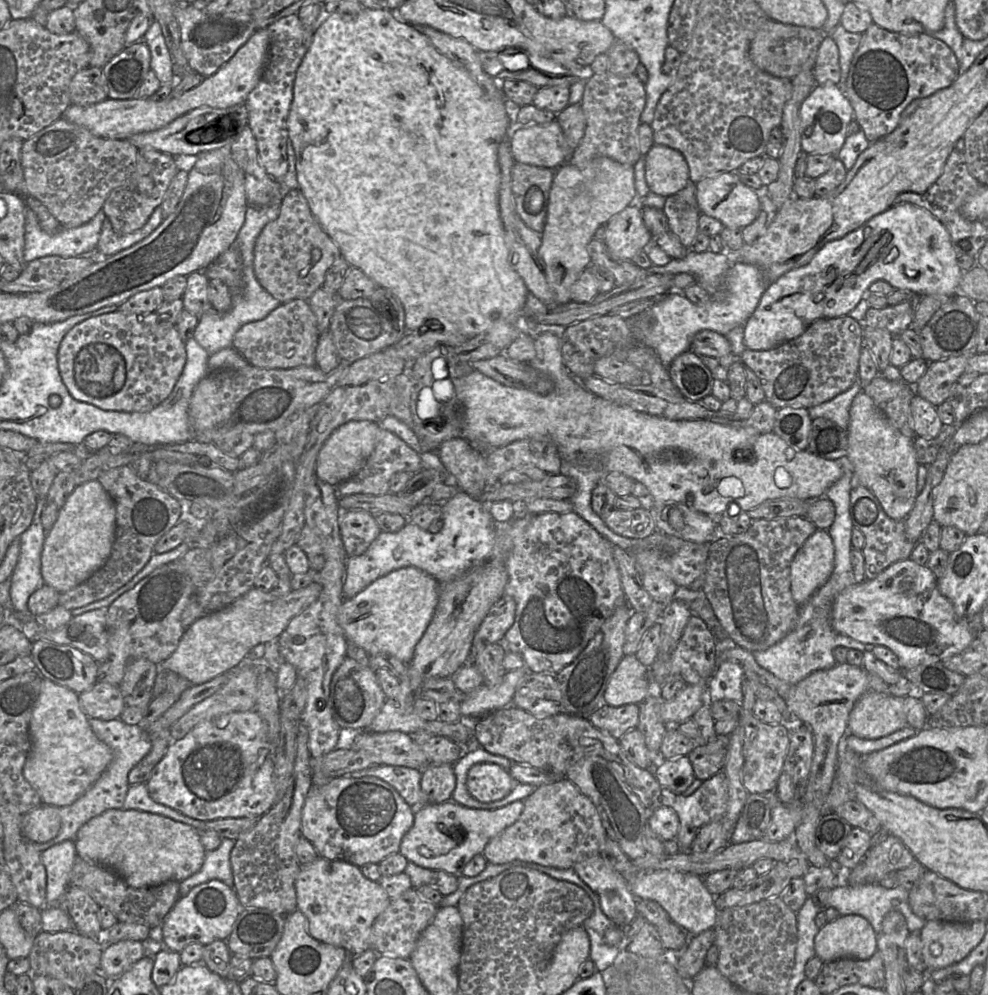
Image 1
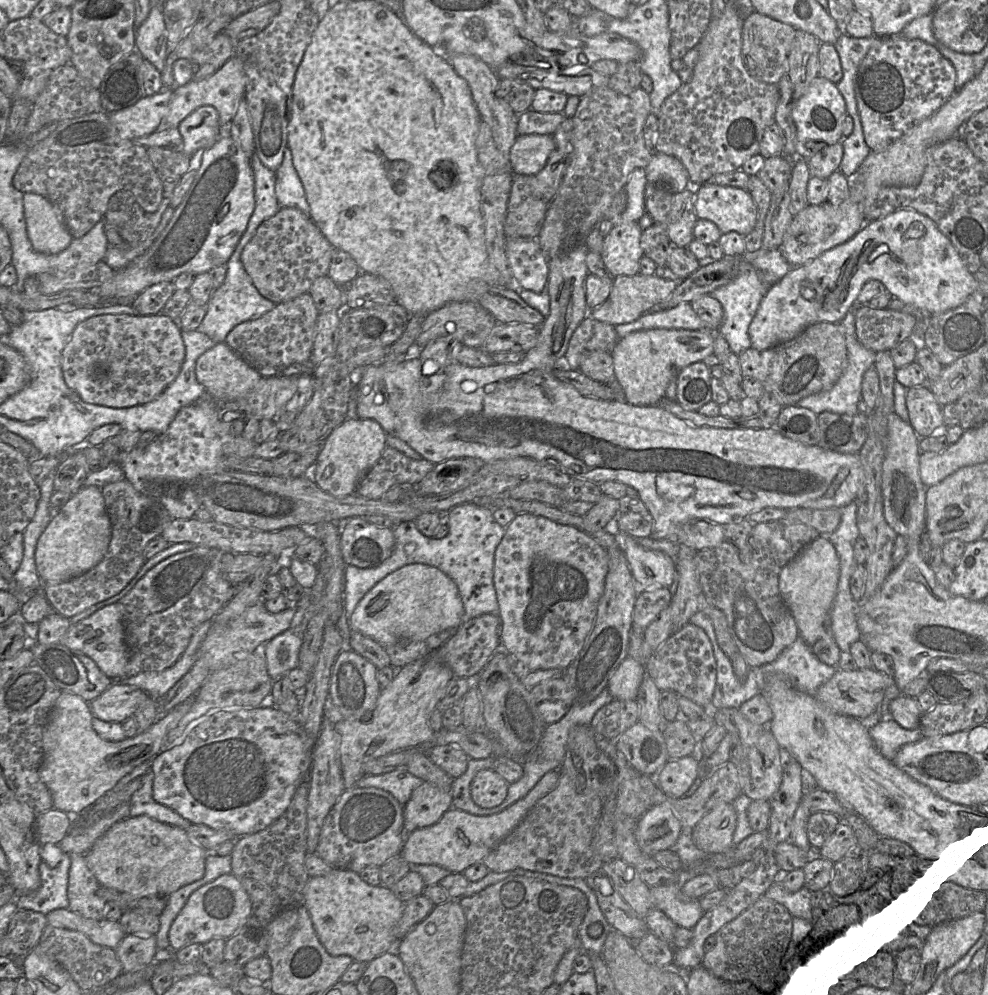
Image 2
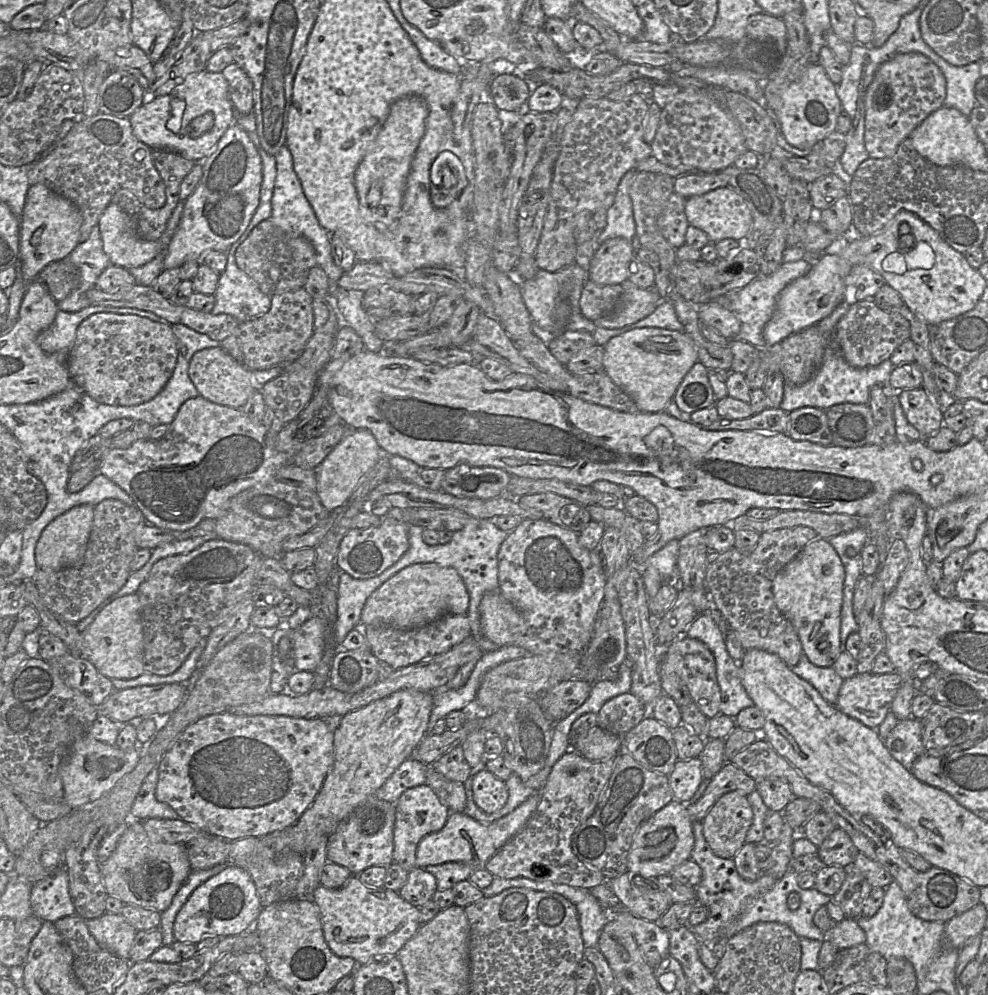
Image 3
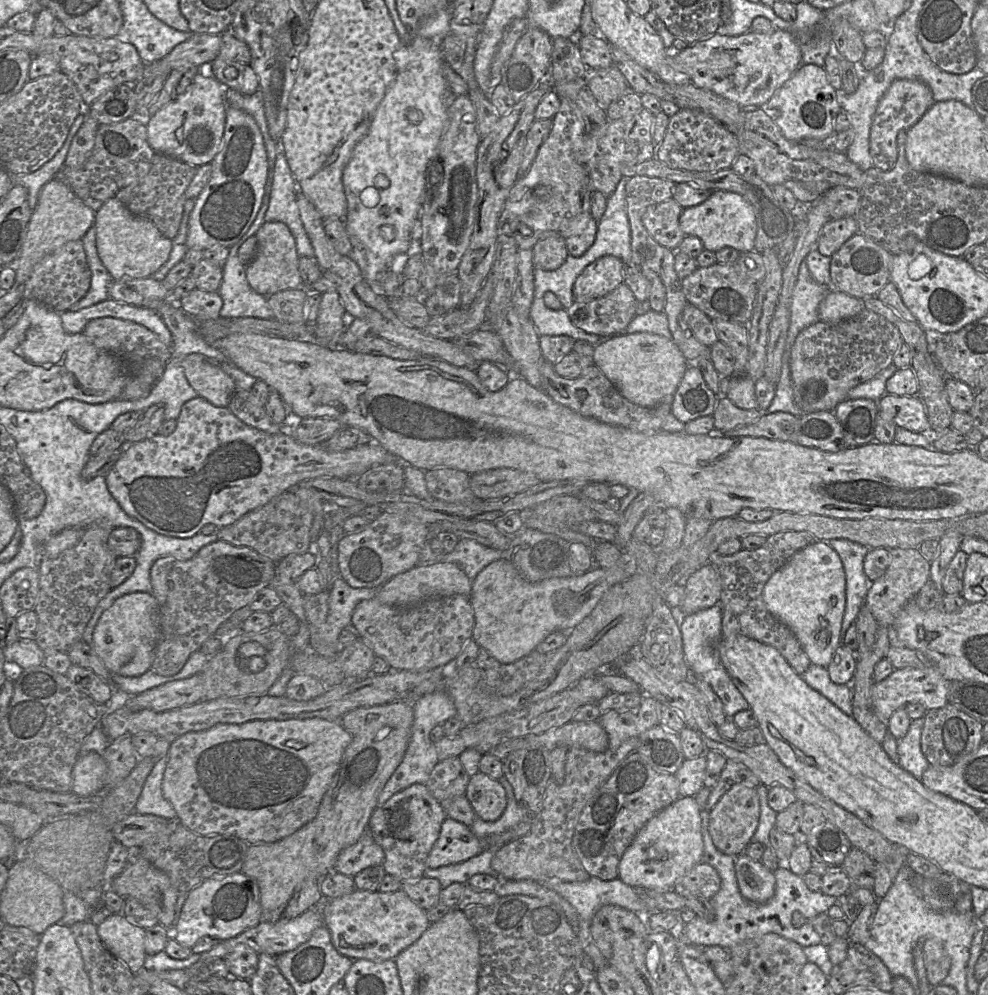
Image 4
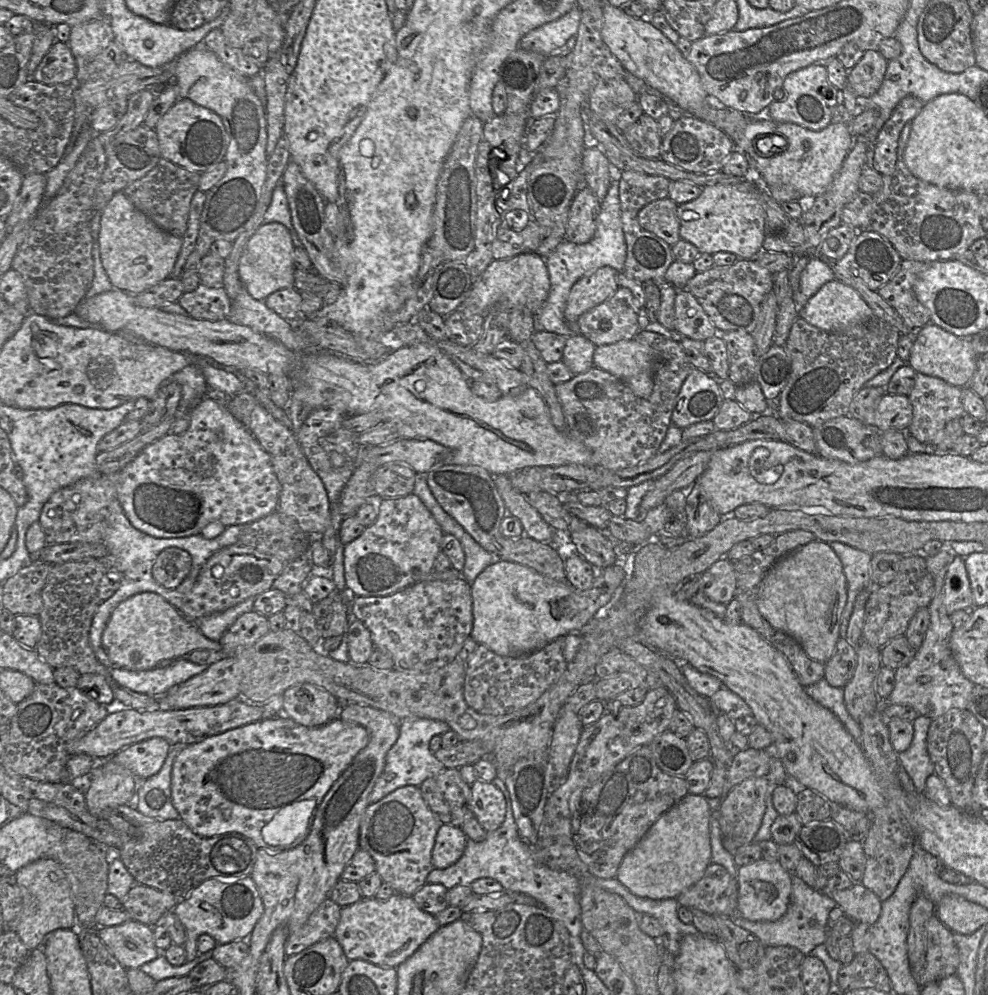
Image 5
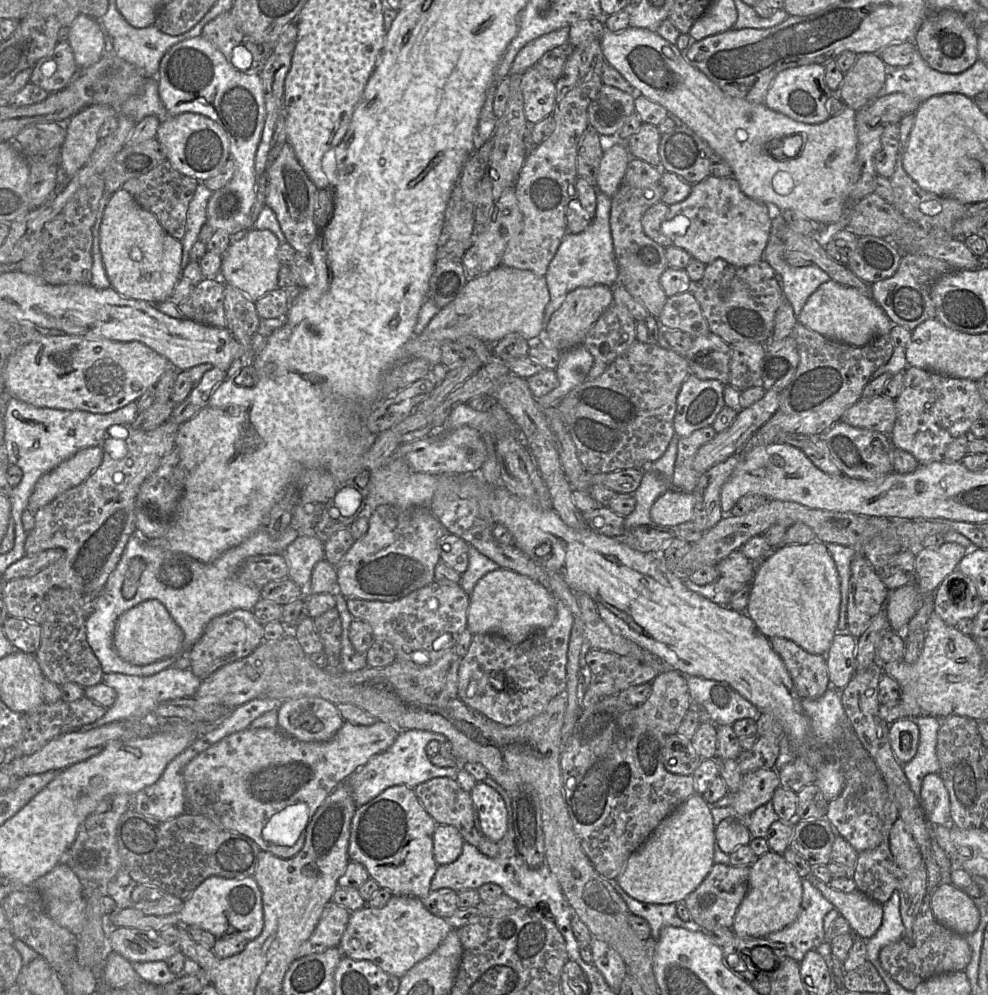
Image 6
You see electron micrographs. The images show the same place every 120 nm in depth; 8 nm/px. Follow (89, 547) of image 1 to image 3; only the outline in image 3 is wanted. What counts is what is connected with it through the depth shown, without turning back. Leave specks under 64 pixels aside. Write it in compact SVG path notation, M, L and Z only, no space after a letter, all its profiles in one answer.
M83 504L76 506L53 520L42 532L36 545L35 558L38 569L58 571L79 565L85 555L92 529L94 506Z

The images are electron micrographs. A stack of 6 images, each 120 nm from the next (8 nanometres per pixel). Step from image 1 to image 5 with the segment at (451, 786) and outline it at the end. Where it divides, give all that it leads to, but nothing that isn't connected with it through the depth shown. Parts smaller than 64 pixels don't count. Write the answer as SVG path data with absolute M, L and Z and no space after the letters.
M419 786L398 788L374 804L370 804L360 823L359 847L374 859L376 872L395 893L412 896L434 869L432 850L442 825L423 799Z

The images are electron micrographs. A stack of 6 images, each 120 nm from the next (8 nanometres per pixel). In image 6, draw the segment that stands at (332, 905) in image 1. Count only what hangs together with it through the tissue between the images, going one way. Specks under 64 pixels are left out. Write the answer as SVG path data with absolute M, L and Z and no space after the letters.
M392 895L382 908L366 904L350 913L339 948L353 960L369 960L383 971L401 978L415 964L433 953L452 927L443 917L431 914L421 899Z

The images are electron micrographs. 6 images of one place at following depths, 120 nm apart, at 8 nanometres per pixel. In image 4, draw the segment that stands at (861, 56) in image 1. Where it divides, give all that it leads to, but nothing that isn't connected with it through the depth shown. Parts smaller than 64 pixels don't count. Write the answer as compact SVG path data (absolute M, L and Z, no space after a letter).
M896 79L878 102L873 115L869 149L873 161L873 167L882 171L890 171L898 158L897 135L900 130L908 130L916 124L926 111L935 103L930 88L915 80Z

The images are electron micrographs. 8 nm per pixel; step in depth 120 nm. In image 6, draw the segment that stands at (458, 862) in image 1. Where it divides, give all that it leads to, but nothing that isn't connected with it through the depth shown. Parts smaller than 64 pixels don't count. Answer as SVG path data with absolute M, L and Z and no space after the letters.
M436 825L433 834L433 855L438 865L450 864L458 859L464 839L459 831L450 825Z

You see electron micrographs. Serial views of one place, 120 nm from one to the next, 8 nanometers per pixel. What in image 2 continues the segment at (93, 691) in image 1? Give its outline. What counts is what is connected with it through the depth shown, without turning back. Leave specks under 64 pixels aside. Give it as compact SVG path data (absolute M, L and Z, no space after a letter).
M117 682L89 702L93 716L107 722L122 723L133 716L138 705L149 696L142 689Z

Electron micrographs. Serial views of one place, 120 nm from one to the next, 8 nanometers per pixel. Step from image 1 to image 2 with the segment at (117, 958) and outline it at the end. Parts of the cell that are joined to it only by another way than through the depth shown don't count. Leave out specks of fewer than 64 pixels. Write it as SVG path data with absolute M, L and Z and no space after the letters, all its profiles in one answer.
M126 935L115 948L123 972L130 972L154 962L156 947L155 935Z

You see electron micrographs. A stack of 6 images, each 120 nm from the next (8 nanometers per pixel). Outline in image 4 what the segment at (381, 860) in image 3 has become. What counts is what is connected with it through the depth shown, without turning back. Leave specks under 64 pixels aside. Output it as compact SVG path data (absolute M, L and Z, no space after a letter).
M367 828L356 843L339 853L333 870L353 878L368 867L382 865L384 859L385 853L382 847Z

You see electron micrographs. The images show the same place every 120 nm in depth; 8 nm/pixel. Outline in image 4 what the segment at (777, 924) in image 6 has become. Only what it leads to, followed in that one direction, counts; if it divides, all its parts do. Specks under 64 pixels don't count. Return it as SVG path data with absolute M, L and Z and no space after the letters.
M744 853L736 856L735 872L742 896L752 902L764 903L775 893L774 872L760 861L755 861Z

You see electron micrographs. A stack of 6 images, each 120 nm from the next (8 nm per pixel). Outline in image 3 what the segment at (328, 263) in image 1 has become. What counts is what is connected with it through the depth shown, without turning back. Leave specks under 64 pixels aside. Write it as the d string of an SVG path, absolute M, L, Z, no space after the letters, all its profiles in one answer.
M271 219L256 225L235 253L237 266L254 279L260 290L269 296L302 288L309 270L317 266L311 242L300 234L286 231Z

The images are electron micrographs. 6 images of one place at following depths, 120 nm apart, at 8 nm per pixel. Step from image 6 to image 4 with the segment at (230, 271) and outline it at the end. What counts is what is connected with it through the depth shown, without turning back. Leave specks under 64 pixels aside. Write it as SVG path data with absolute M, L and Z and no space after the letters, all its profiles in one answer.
M265 222L255 233L257 249L254 259L246 265L246 278L251 288L269 296L276 292L302 287L302 279L298 270L299 255L295 238L283 222Z

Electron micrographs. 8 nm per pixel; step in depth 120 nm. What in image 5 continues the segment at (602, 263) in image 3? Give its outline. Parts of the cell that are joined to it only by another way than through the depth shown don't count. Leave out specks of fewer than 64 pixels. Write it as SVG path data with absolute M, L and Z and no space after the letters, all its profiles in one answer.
M604 266L578 280L571 288L564 317L572 325L578 318L611 298L618 290L617 277L620 272Z

